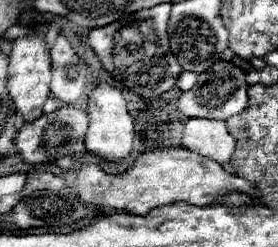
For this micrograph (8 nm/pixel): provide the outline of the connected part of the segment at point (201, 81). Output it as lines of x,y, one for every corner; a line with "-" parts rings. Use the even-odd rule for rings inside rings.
217,61
209,71
199,75
197,85
191,91
181,93
177,107
185,117
207,117
207,119
225,121
231,115
241,113
245,109
247,101
249,101
249,97
247,97
245,73
229,61

